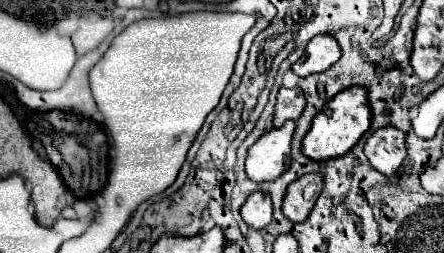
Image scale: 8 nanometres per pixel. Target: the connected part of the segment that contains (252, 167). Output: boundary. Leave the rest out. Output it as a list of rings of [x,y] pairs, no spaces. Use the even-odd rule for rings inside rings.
[[[294,122],[266,132],[250,150],[246,158],[246,174],[254,182],[276,180],[290,168],[290,144],[296,130]]]

